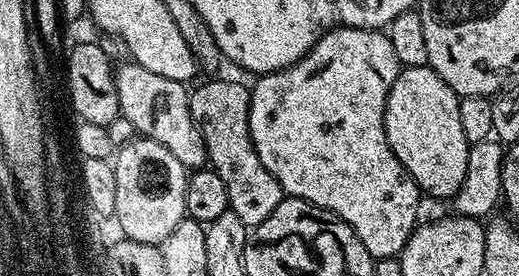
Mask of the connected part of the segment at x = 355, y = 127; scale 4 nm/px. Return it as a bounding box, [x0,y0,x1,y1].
[248,27,422,259]

